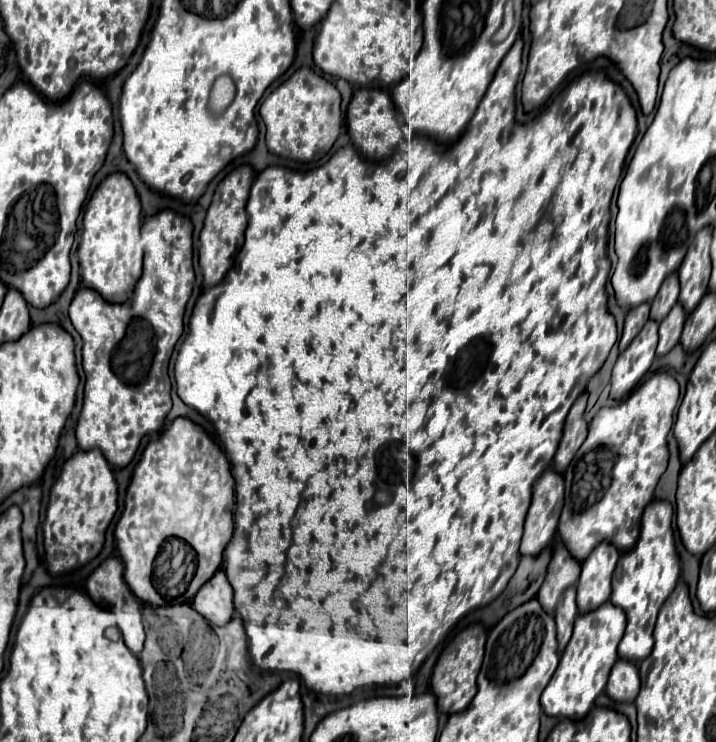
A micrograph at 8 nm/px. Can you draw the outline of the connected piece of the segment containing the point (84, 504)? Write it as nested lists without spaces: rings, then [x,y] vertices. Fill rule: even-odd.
[[[76,452],[62,468],[60,478],[50,490],[50,502],[46,510],[44,548],[46,568],[52,576],[76,570],[94,560],[102,546],[110,520],[118,510],[118,490],[110,464],[102,452]]]

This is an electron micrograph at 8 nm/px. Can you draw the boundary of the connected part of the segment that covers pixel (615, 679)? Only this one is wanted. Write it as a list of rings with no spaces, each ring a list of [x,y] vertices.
[[[618,660],[612,668],[606,694],[616,702],[634,702],[640,690],[640,676],[636,664],[628,660]]]

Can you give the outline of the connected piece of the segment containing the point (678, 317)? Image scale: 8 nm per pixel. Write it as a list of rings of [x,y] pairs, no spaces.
[[[676,304],[676,308],[672,308],[672,312],[660,322],[660,342],[658,342],[656,356],[668,354],[678,344],[684,320],[686,320],[686,312],[680,304]]]

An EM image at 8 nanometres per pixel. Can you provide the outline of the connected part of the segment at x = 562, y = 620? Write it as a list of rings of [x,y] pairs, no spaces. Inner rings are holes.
[[[572,586],[572,588],[568,588],[568,592],[564,592],[564,600],[560,602],[560,608],[556,610],[556,628],[558,628],[558,648],[560,648],[560,652],[564,652],[566,644],[570,642],[576,616],[578,616],[576,588]]]

